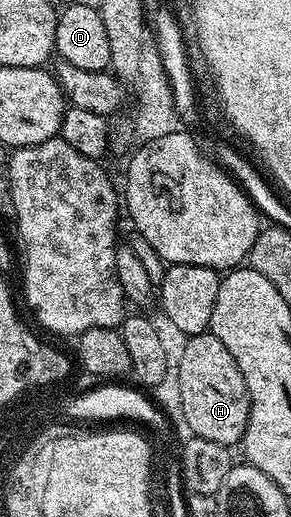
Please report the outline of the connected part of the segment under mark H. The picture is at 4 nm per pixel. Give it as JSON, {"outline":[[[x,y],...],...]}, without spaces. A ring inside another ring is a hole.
{"outline":[[[210,332],[193,334],[186,339],[179,354],[179,406],[187,421],[188,431],[197,437],[205,437],[230,448],[242,443],[249,420],[249,392],[245,388],[245,376],[237,368],[237,360],[217,336]]]}

